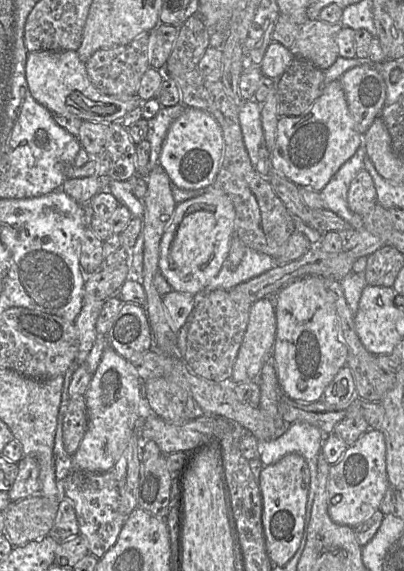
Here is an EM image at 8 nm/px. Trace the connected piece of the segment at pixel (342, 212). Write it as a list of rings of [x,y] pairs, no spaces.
[[[362,138],[362,144],[356,153],[347,160],[322,189],[324,208],[327,208],[350,224],[353,231],[363,228],[361,215],[351,211],[348,205],[348,189],[357,173],[365,169],[364,159],[368,157]]]

